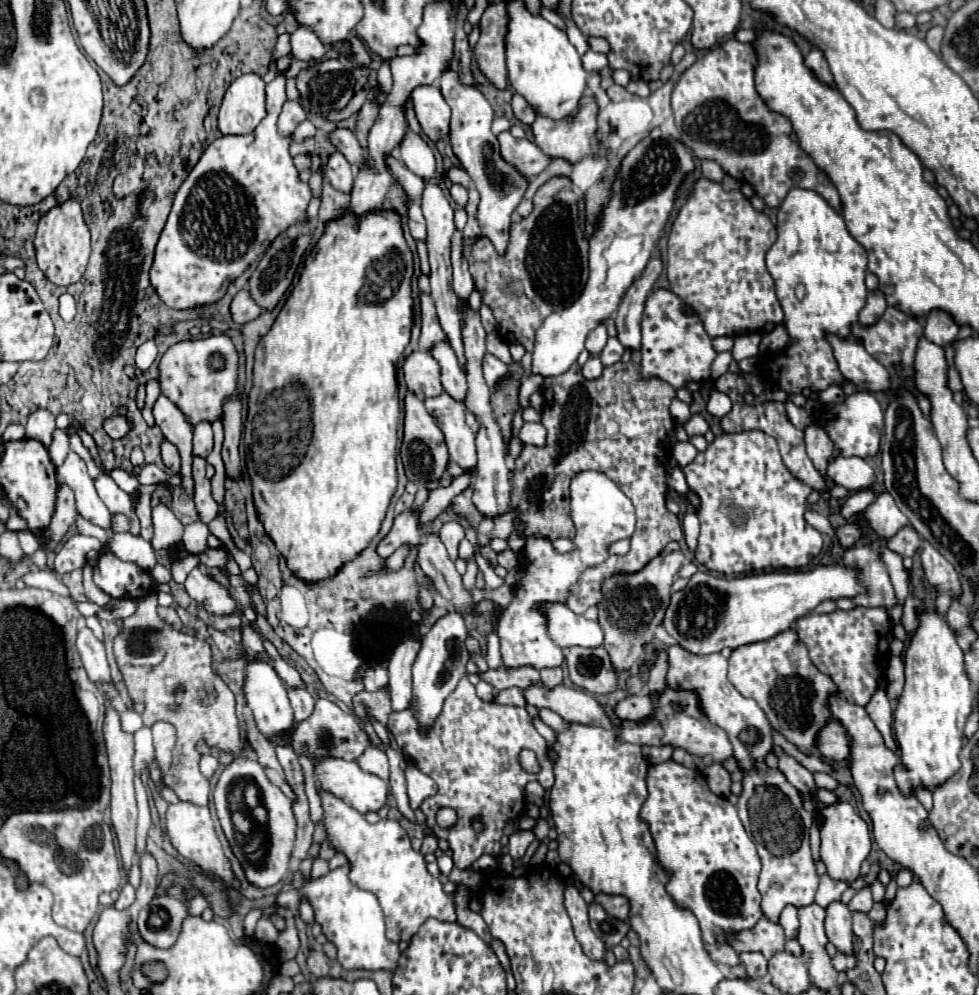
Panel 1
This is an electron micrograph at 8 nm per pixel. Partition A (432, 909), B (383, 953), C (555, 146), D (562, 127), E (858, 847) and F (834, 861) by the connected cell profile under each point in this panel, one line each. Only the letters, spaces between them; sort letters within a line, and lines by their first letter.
A
B
C D
E F

